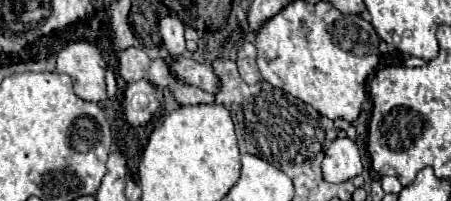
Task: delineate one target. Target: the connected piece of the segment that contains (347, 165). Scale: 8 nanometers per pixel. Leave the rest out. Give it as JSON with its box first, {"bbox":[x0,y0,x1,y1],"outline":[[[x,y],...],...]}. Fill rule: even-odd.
{"bbox":[322,137,362,183],"outline":[[[344,137],[332,141],[322,161],[322,173],[328,183],[344,183],[362,173],[362,157],[358,145]]]}

